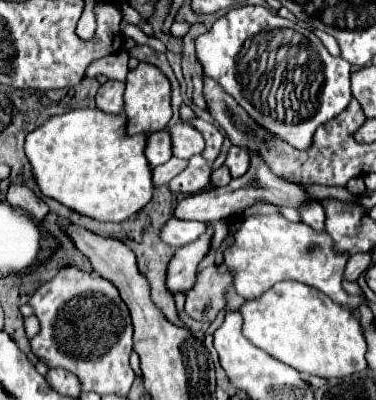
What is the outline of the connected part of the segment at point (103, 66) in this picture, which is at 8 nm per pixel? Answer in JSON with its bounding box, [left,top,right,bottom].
[87,50,129,82]

